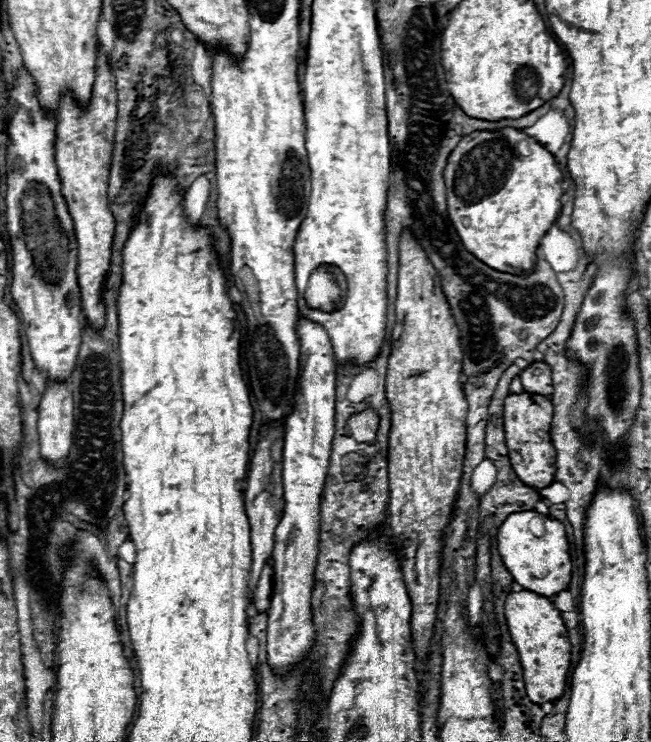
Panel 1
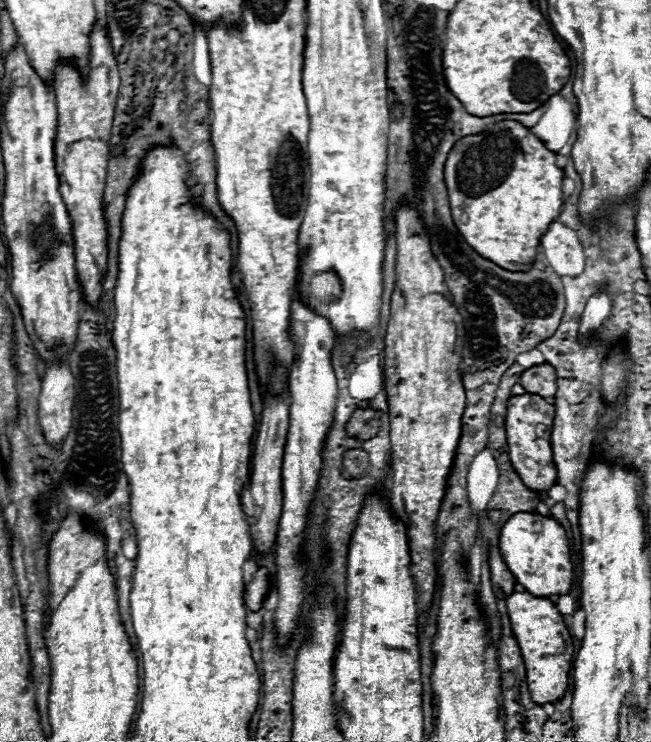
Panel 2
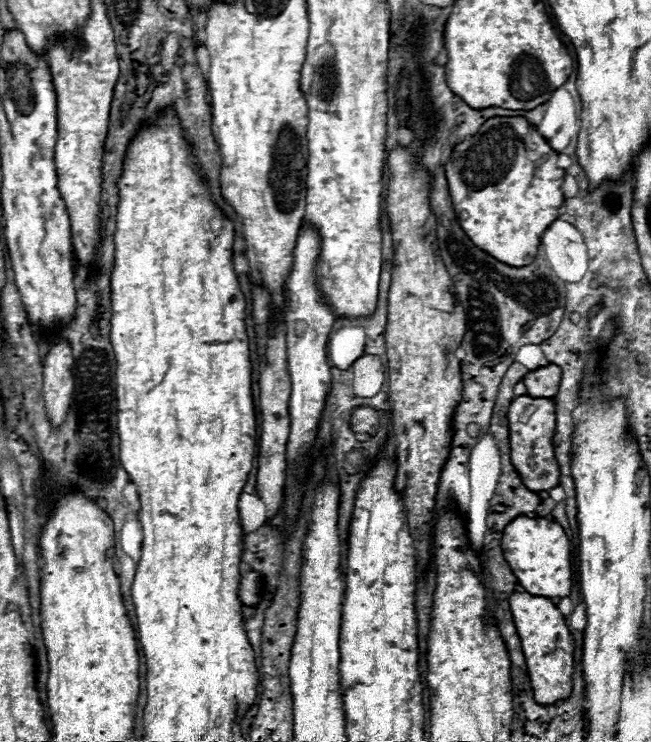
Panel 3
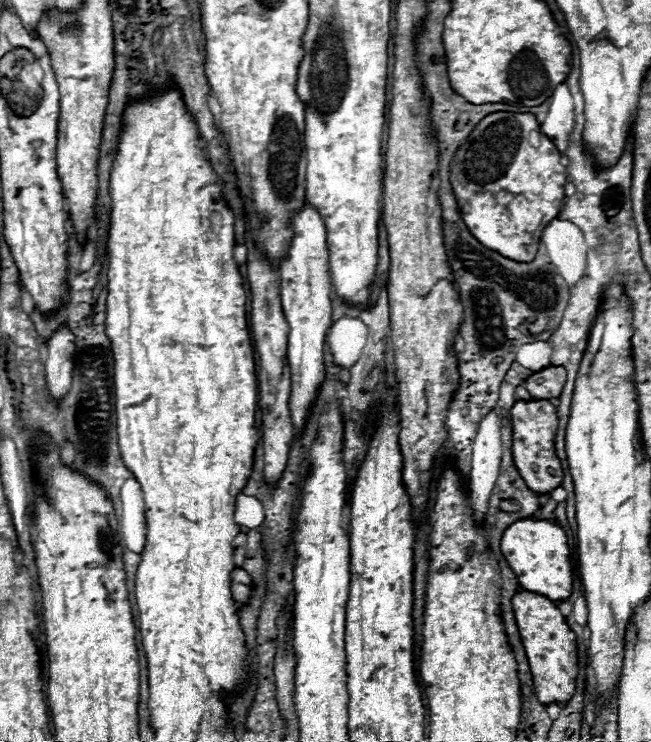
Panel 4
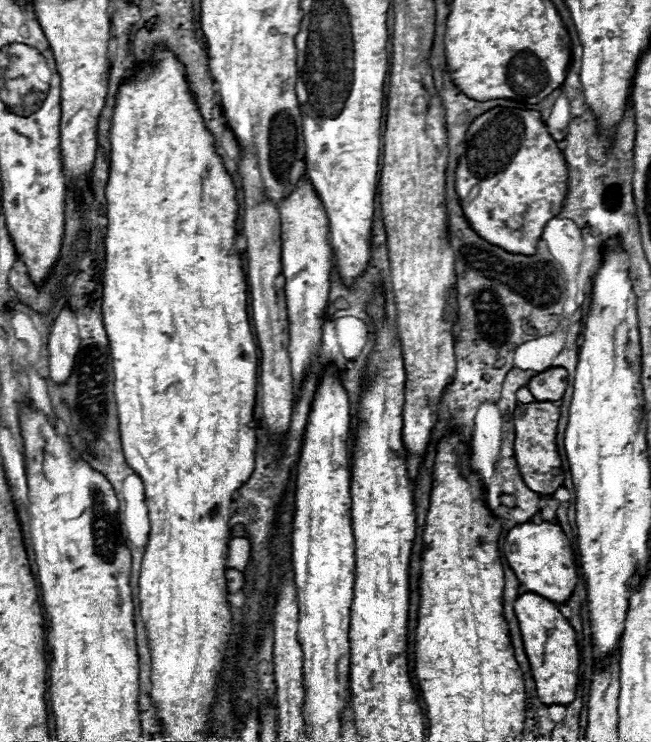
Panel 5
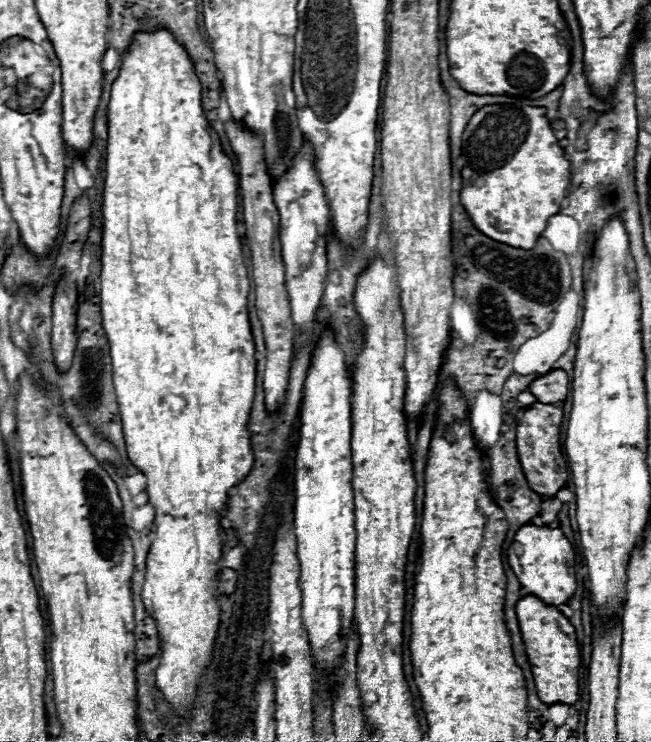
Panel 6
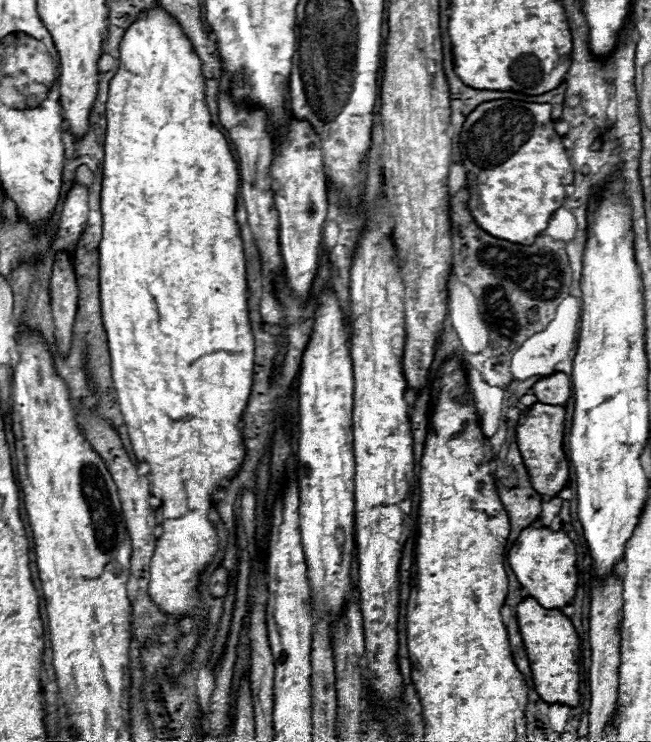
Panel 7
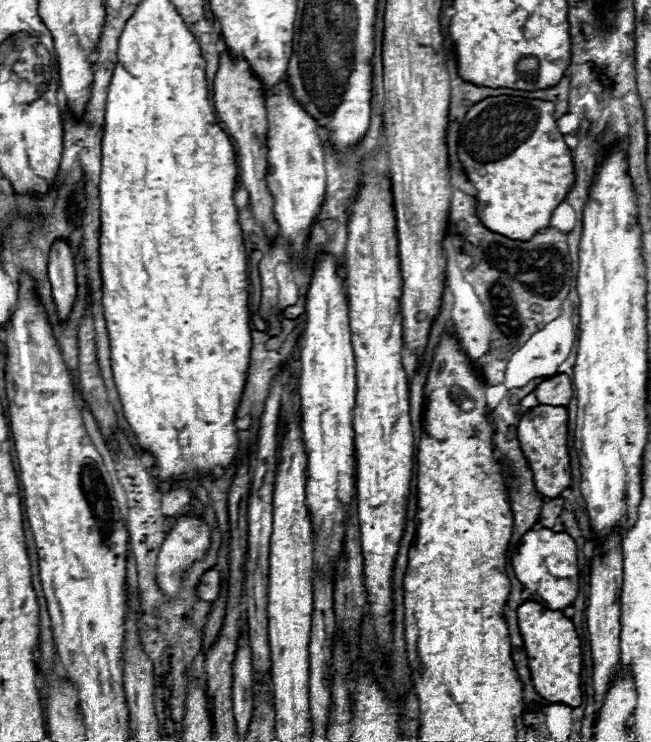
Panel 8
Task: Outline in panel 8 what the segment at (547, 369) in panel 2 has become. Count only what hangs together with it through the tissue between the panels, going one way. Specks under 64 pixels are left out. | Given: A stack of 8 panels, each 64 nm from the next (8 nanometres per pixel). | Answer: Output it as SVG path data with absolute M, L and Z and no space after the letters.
M556 374L554 378L548 378L540 382L534 390L540 404L550 406L566 406L572 398L572 380L566 374Z

